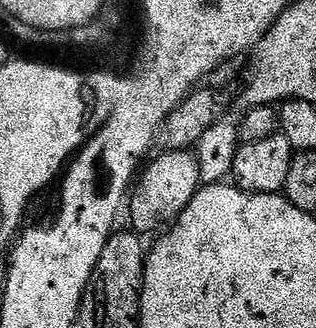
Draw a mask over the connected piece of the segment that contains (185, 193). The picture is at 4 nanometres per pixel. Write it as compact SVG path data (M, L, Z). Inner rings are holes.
M169 149L167 153L158 155L149 166L147 163L143 167L130 194L130 206L132 202L131 229L144 236L148 236L151 230L156 230L159 226L167 227L169 223L179 218L190 204L196 191L202 186L200 160L195 153L189 152L187 149Z

